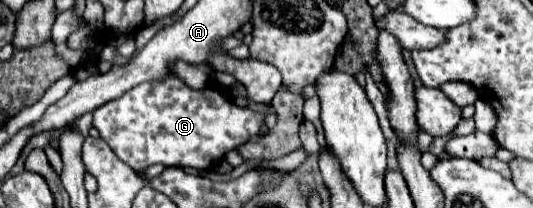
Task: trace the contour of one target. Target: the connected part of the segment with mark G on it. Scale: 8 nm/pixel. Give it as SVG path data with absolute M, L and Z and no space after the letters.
M177 76L143 82L93 112L93 126L99 130L101 138L141 180L147 180L145 168L153 164L213 170L229 150L257 136L261 122L261 114L251 108L235 106L229 94L217 88L205 92L191 90Z

